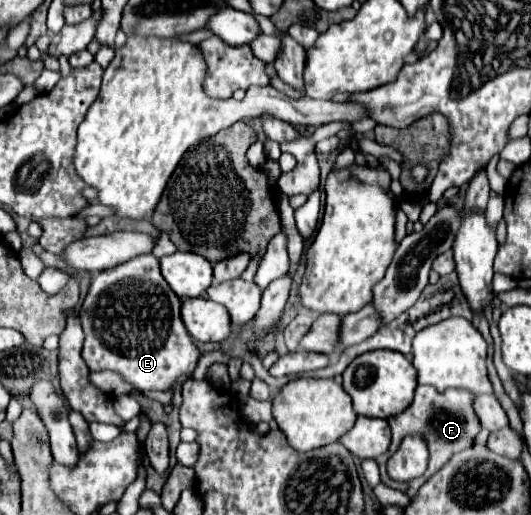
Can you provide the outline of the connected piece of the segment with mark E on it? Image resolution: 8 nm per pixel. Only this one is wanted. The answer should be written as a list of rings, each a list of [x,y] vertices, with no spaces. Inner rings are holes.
[[[139,255],[127,263],[93,275],[79,319],[85,333],[83,351],[91,371],[115,371],[133,389],[169,391],[173,389],[173,407],[179,409],[179,377],[189,379],[197,367],[201,351],[187,333],[181,315],[181,299],[171,291],[159,271],[153,255]]]

